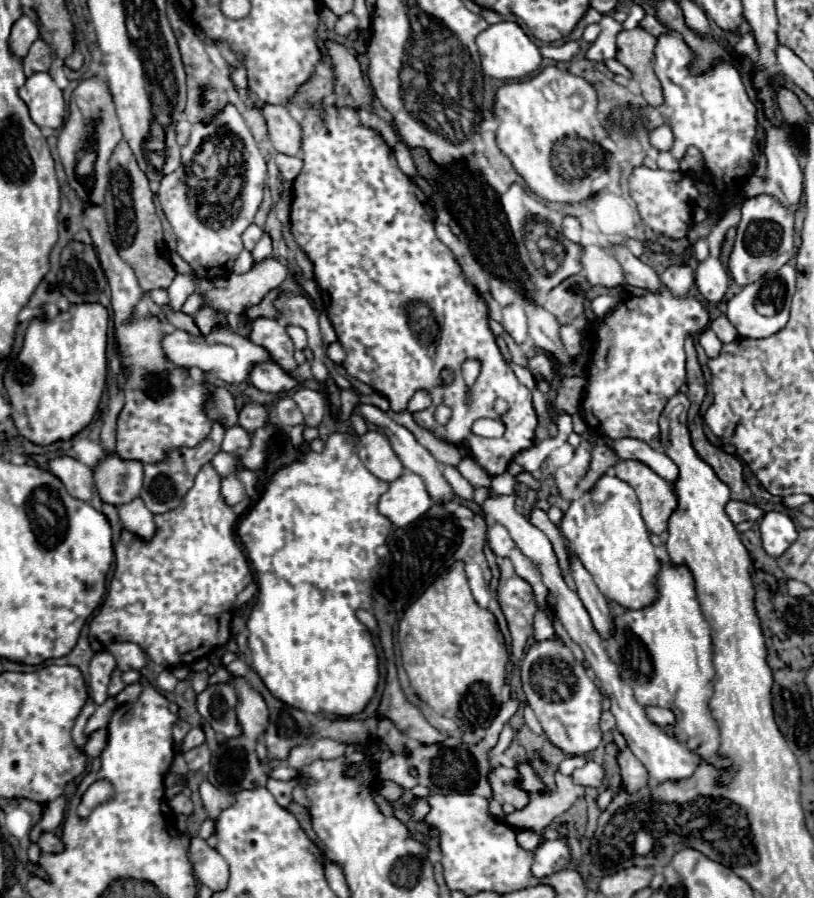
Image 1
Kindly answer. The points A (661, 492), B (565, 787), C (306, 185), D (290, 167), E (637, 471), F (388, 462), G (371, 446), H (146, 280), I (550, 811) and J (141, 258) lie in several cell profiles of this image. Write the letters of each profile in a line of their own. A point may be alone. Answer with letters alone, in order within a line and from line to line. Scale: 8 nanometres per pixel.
A E
B I
C
D
F G
H J

